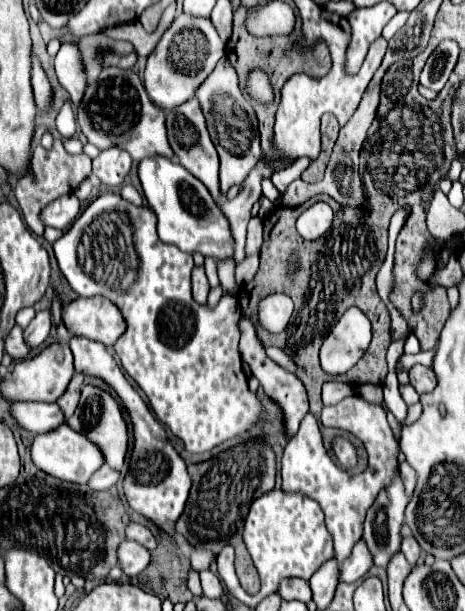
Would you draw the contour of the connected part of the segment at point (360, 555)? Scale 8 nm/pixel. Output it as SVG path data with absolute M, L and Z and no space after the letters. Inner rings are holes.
M361 540L361 542L353 548L351 556L341 564L341 576L339 576L339 580L355 582L355 580L363 578L363 576L369 572L369 568L373 566L371 552L367 550L367 544L363 544L363 542L365 542L365 540Z

